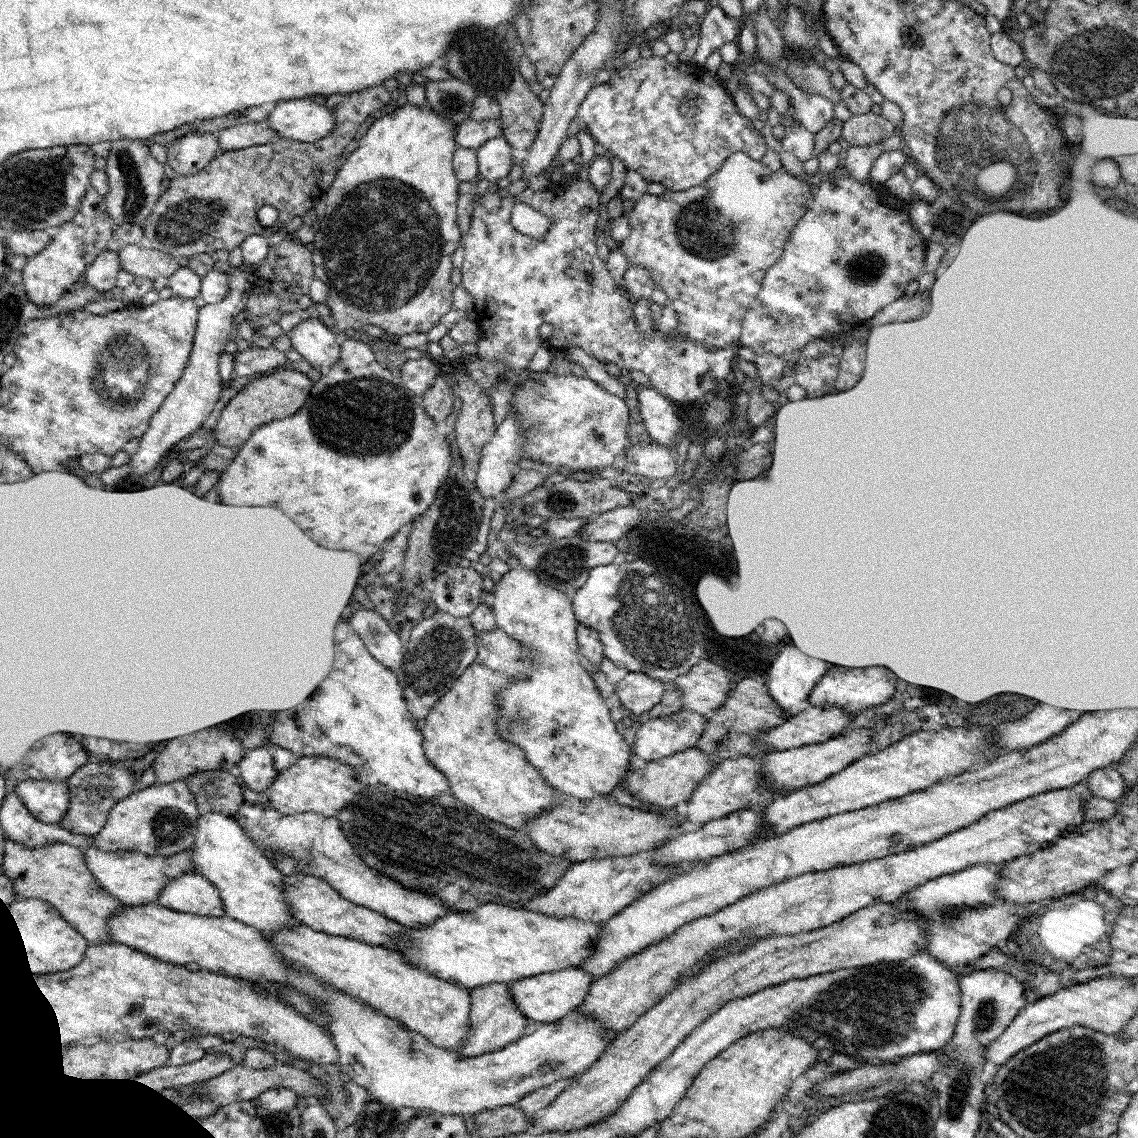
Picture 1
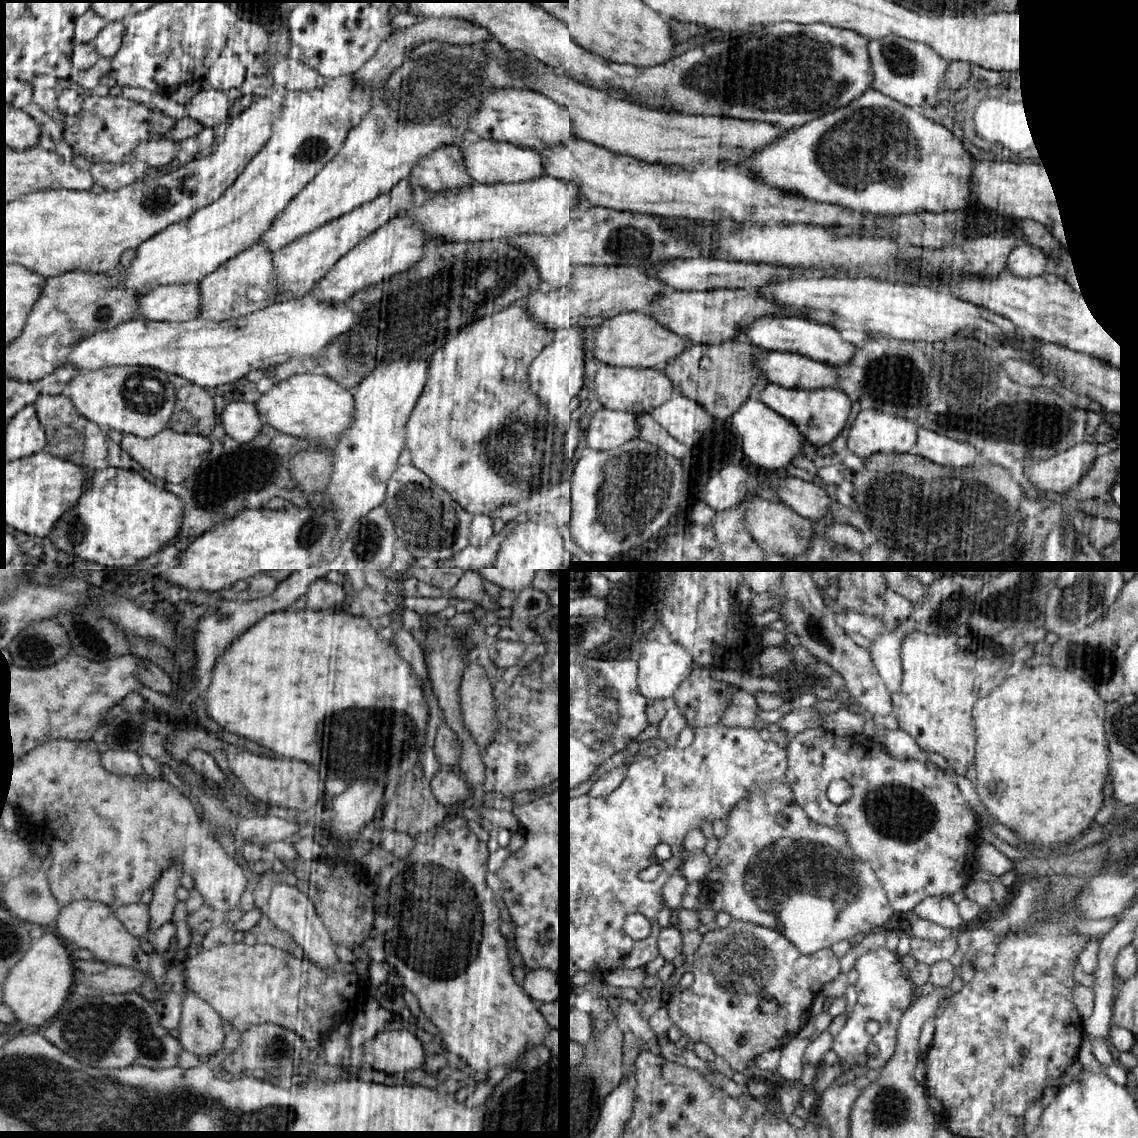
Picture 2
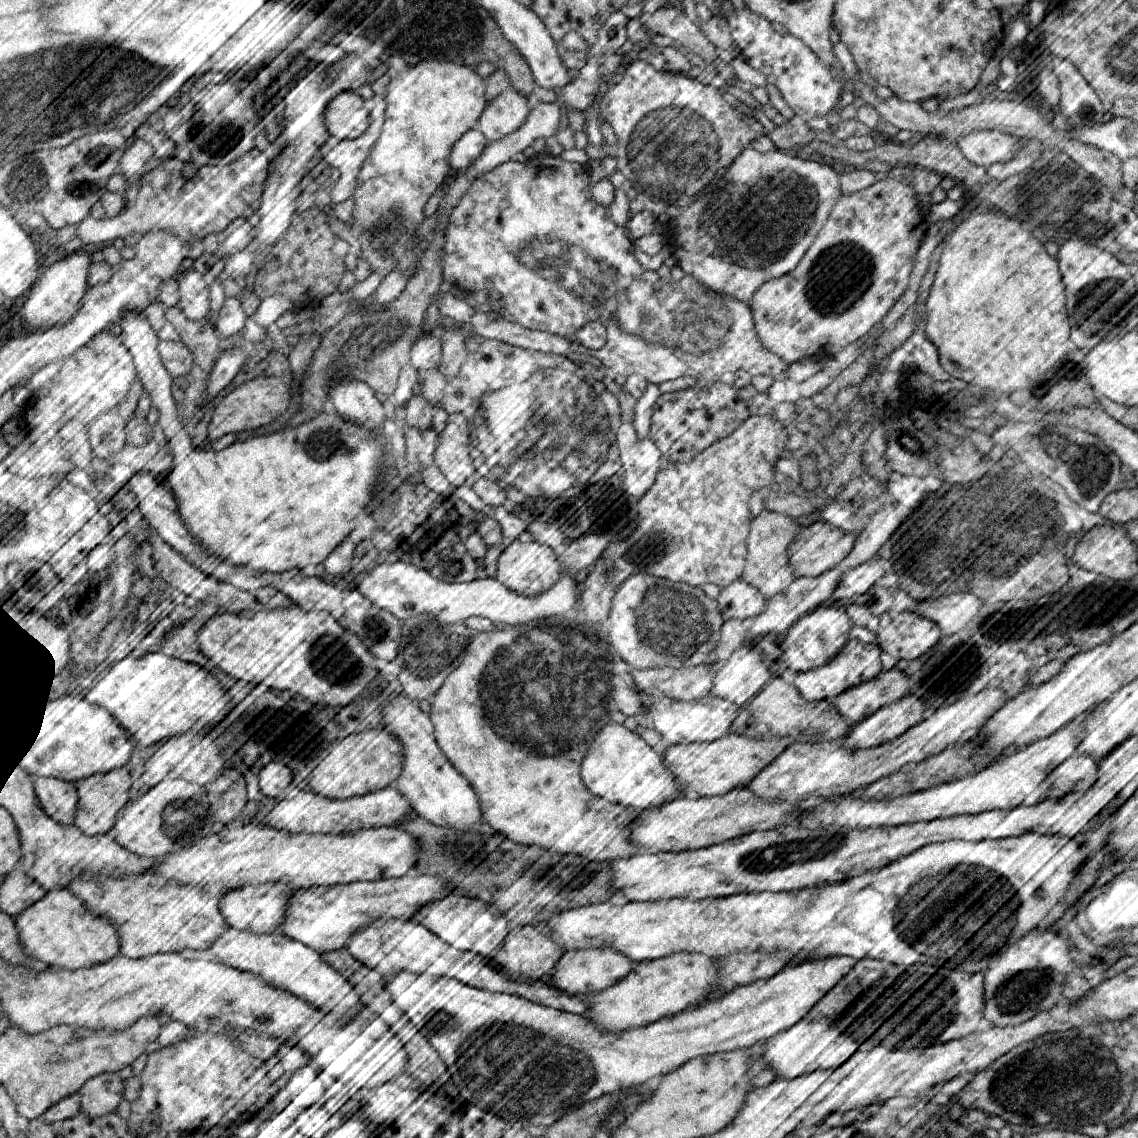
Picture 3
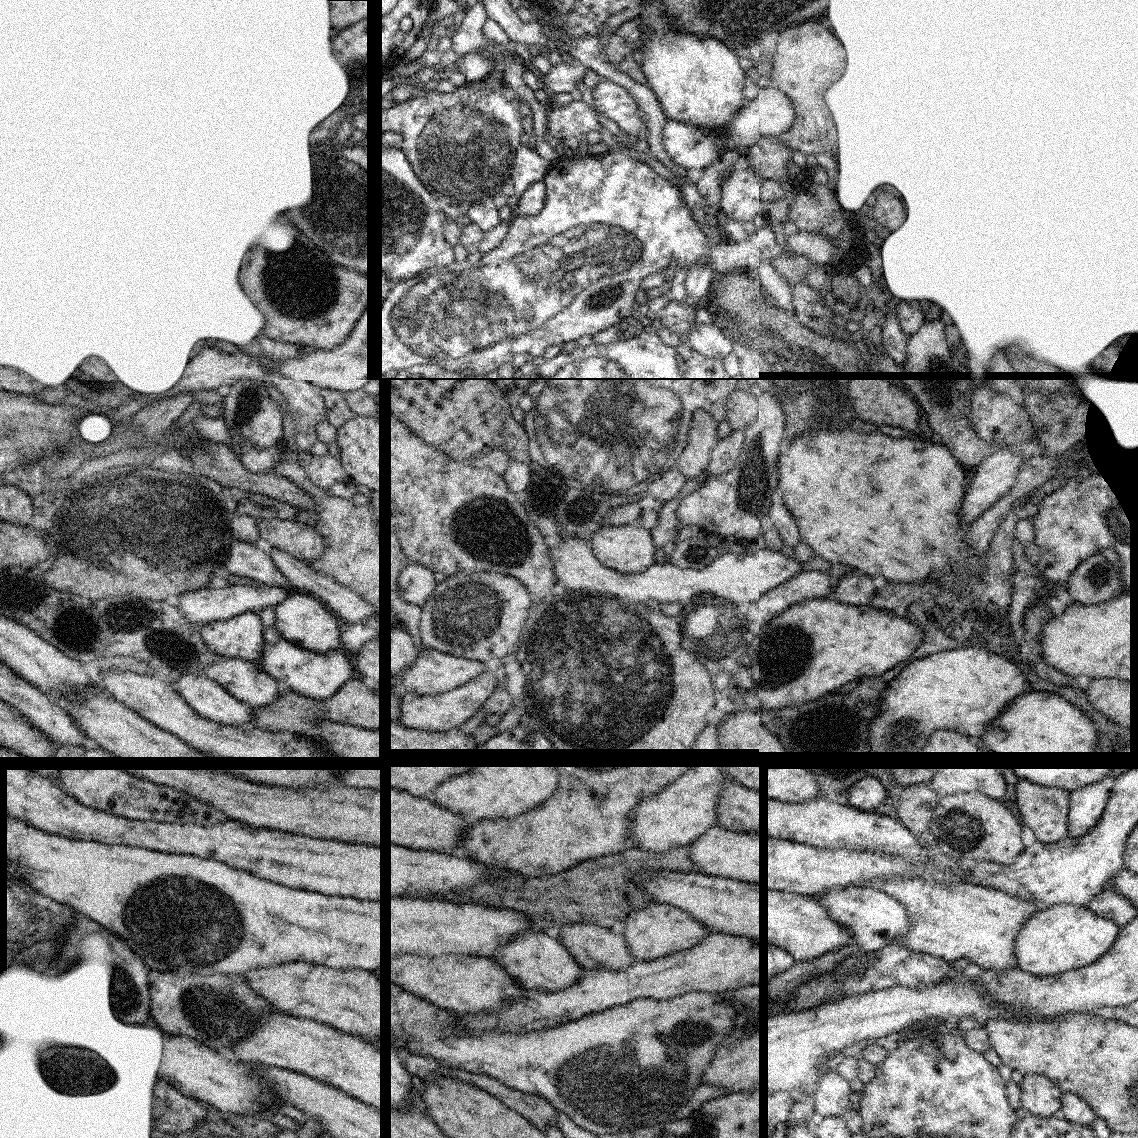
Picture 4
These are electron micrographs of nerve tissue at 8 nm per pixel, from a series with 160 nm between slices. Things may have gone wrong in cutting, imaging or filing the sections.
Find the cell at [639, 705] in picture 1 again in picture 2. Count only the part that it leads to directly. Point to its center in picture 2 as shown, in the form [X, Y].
[609, 429]

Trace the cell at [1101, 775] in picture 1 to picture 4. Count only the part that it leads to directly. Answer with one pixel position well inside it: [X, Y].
[98, 784]

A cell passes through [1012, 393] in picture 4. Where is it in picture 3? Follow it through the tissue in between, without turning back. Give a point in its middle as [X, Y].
[107, 433]

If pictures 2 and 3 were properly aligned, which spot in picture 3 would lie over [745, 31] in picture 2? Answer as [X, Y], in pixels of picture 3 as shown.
[855, 1055]

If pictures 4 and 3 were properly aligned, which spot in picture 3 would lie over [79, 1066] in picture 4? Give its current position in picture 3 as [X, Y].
[1064, 1055]

